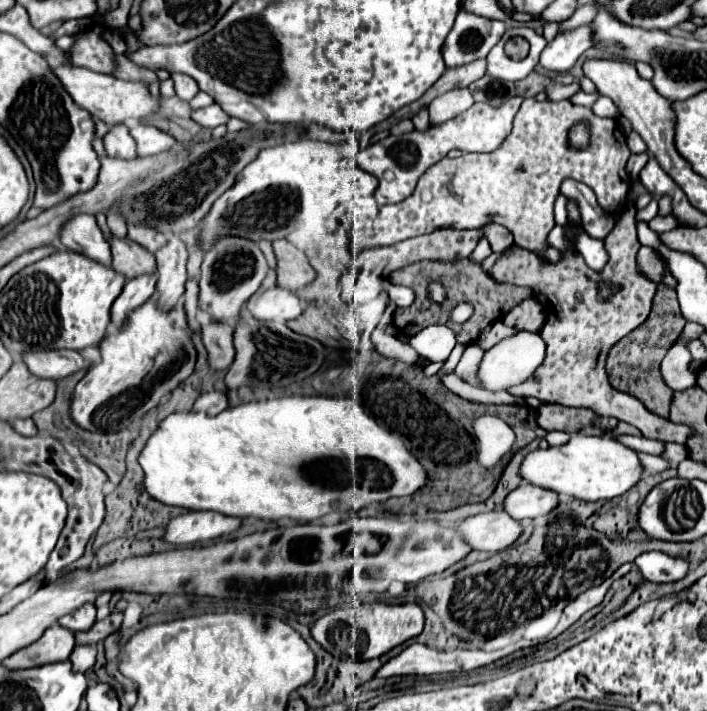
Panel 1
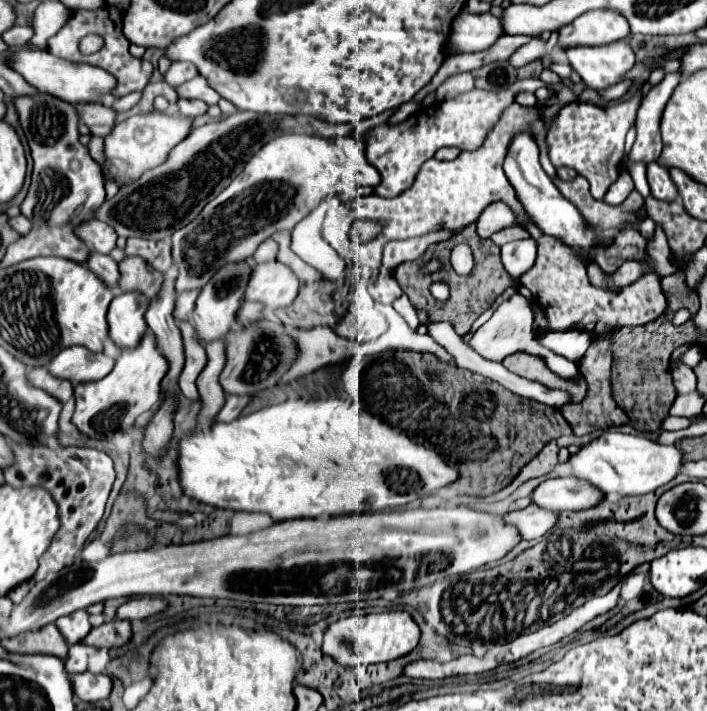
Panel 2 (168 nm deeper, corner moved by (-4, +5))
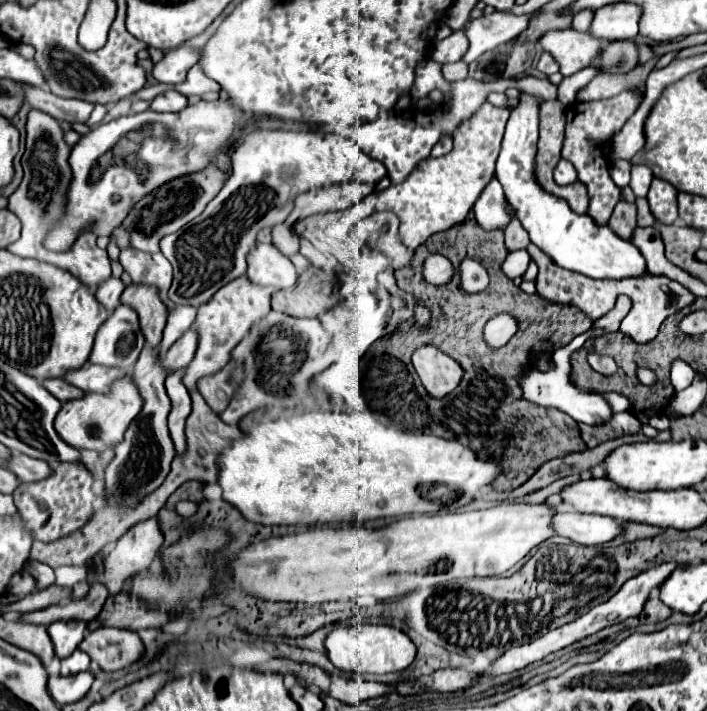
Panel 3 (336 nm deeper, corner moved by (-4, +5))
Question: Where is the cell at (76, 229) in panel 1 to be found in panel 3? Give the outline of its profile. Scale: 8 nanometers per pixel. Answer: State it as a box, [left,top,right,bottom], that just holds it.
[94,277,124,313]

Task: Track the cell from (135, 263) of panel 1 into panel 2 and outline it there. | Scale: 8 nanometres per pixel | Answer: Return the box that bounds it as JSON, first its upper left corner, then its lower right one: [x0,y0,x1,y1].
[118,255,164,299]

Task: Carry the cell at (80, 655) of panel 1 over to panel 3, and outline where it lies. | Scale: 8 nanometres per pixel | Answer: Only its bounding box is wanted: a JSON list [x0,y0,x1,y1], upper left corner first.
[60,649,90,675]

